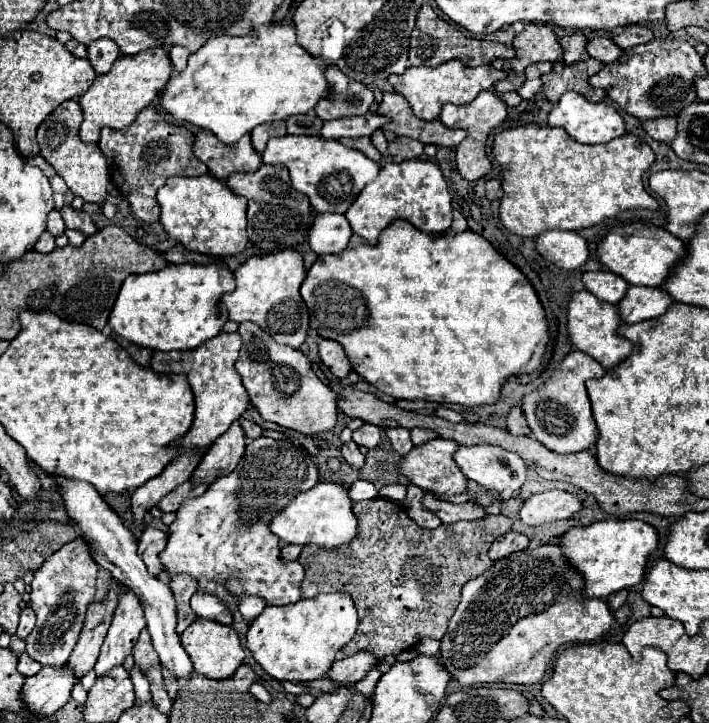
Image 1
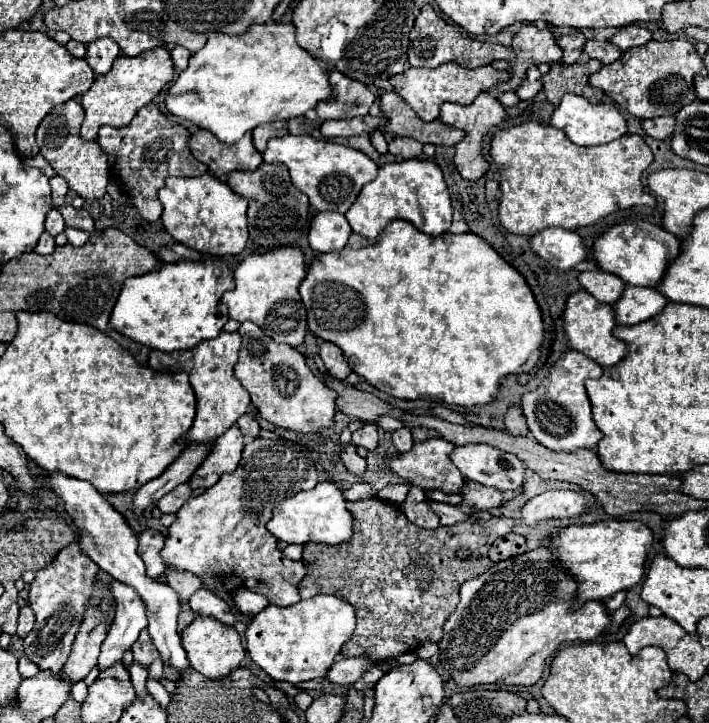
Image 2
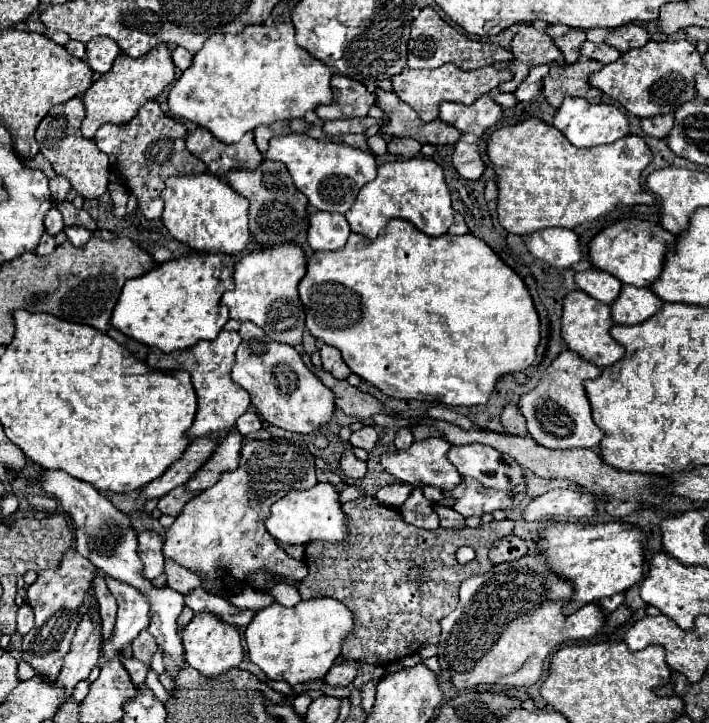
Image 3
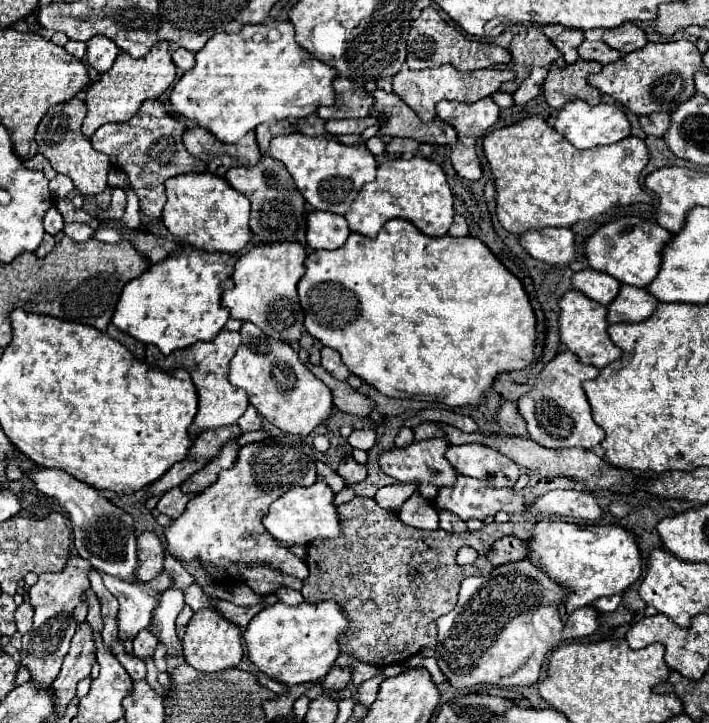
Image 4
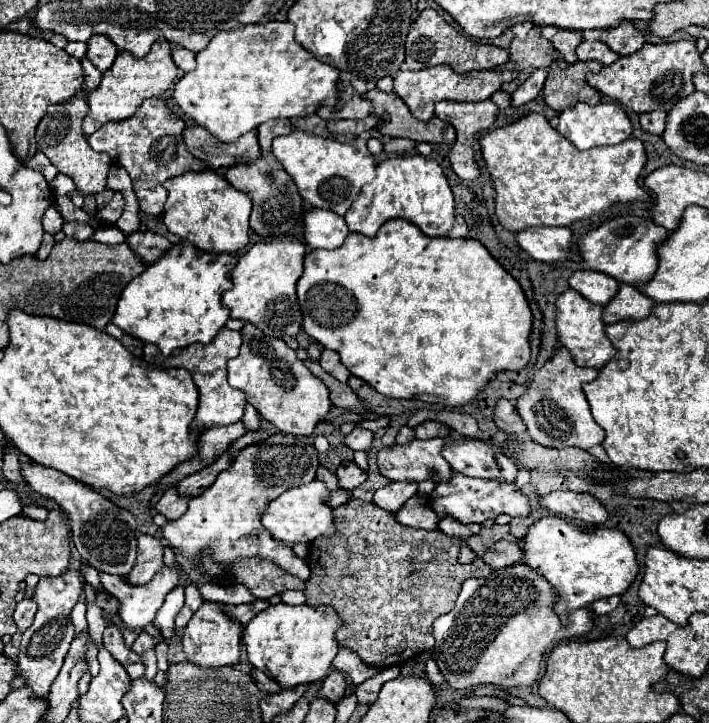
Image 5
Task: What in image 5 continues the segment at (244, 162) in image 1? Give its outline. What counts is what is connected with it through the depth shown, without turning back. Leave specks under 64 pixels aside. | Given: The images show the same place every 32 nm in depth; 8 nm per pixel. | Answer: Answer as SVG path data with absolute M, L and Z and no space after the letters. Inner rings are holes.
M192 124L184 128L184 142L188 150L196 158L204 160L216 174L226 174L226 168L230 168L232 164L254 162L260 156L256 130L240 136L240 140L236 142L226 144L216 140L206 128Z

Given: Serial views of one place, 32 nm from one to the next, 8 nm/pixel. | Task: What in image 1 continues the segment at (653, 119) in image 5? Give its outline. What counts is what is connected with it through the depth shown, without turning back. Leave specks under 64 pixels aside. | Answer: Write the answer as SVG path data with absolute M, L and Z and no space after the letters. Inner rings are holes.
M670 116L646 120L642 122L642 126L648 136L660 142L672 142L672 136L676 136L676 118L670 118Z

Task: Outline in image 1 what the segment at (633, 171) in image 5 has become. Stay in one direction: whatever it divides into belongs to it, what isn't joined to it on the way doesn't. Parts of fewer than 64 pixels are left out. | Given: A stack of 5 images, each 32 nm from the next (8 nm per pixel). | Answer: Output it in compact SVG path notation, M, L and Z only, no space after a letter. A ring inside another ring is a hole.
M526 124L518 128L502 130L494 136L492 154L502 166L502 200L500 200L500 222L512 234L524 238L536 238L538 234L562 228L562 230L580 230L602 222L618 214L620 210L632 208L650 208L656 210L658 202L642 188L642 174L654 162L652 148L634 134L624 134L616 140L610 140L602 146L584 146L576 144L564 128L550 128L538 124Z

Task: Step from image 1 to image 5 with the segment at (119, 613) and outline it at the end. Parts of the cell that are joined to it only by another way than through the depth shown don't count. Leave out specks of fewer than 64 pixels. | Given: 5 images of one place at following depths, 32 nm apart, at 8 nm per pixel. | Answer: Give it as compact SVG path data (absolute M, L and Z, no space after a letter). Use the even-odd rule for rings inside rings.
M162 566L160 572L144 586L130 588L120 576L100 574L102 586L118 598L120 618L128 630L142 630L156 618L156 612L164 604L164 596L178 586L178 568Z

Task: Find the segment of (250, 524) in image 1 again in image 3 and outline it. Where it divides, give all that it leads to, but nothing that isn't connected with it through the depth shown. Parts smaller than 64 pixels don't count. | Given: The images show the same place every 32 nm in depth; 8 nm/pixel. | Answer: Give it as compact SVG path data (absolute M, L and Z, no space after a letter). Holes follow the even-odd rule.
M270 438L270 440L252 440L246 442L240 450L240 464L236 470L224 472L220 480L208 490L194 496L182 510L182 514L174 520L174 524L166 530L164 540L164 556L182 564L188 570L198 570L206 576L206 580L218 590L226 590L238 582L250 582L248 574L254 570L272 572L276 576L286 576L294 580L302 580L308 574L308 568L302 560L294 560L286 554L282 544L268 534L264 528L264 520L270 516L270 506L280 500L290 490L306 490L316 484L316 468L314 456L306 444L292 442L288 438ZM284 580L276 582L274 588L268 590L268 594L272 594L272 596L276 598L276 602L280 602L280 604L284 604L284 606L296 606L296 604L302 600L300 594L298 594L298 588L286 584Z

